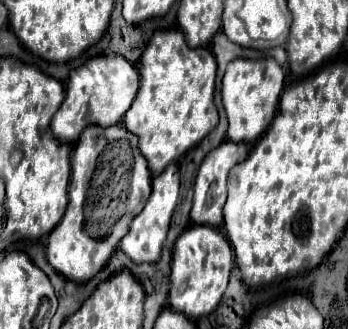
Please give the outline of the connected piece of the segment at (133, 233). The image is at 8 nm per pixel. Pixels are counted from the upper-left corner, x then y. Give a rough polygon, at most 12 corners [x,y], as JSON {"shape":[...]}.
{"shape":[[178,166],[152,180],[152,196],[120,250],[156,264],[178,204]]}

